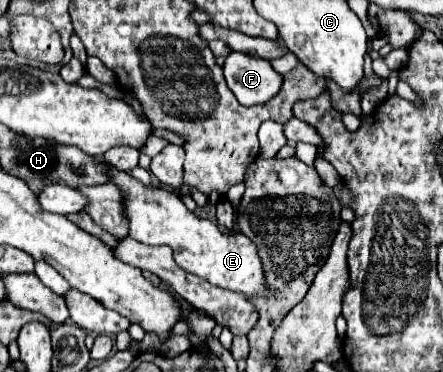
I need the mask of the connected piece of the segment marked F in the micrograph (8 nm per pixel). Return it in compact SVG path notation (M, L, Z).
M230 53L226 57L224 77L240 105L246 107L270 101L280 91L282 81L282 75L278 75L268 61L244 53Z

